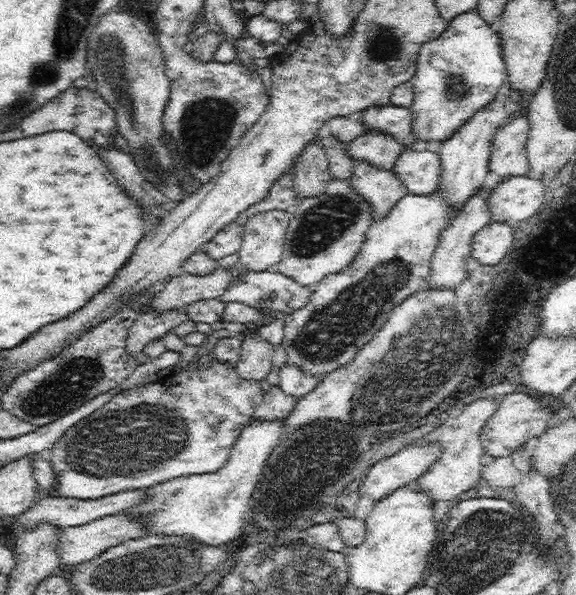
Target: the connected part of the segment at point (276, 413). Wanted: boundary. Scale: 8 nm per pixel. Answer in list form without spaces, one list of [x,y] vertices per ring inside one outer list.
[[[273,385],[264,394],[261,404],[257,406],[252,420],[253,421],[283,421],[293,410],[295,410],[295,403],[297,398],[290,394],[285,394],[284,390]]]

